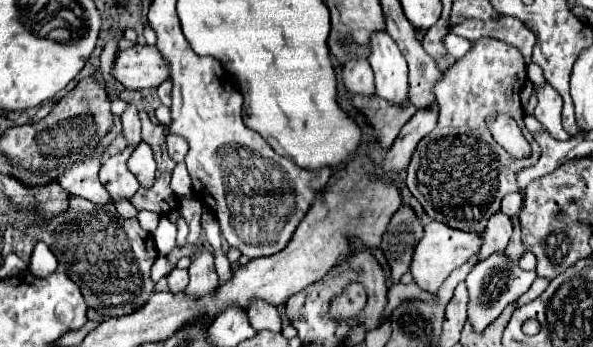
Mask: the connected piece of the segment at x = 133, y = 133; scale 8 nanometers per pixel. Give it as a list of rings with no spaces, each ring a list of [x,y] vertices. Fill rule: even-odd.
[[[128,104],[128,110],[122,114],[122,136],[126,138],[128,146],[138,146],[142,140],[140,118],[138,118],[138,112],[132,104]]]

